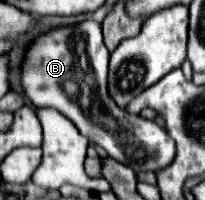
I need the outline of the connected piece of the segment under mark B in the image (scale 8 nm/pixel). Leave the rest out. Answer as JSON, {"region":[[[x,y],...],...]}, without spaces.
{"region":[[[96,21],[62,25],[40,33],[28,43],[22,65],[20,85],[34,107],[54,107],[66,115],[78,131],[98,143],[112,159],[128,165],[132,171],[160,171],[176,157],[176,143],[158,123],[116,107],[108,95],[108,59],[110,53],[102,41],[102,29]]]}

